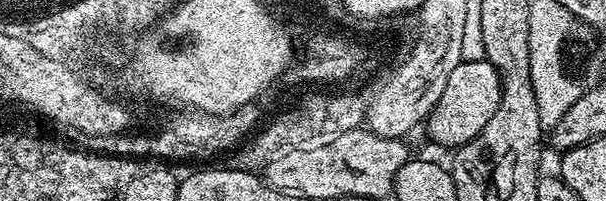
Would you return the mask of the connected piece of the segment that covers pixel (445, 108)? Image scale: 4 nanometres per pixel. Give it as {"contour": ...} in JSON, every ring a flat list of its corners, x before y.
{"contour":[[486,57,463,61,457,65,457,69,453,69,453,73,449,73,449,81,445,81,445,93,441,93,441,99,427,116,425,128,427,127,433,142,458,149,473,141,473,137,485,129,500,101,501,81,493,64]]}

